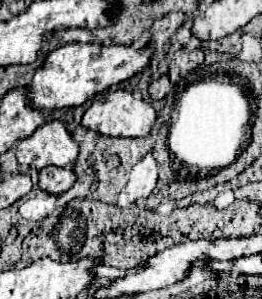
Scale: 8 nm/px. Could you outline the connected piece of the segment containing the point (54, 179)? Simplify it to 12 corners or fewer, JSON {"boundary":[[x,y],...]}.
{"boundary":[[69,167],[39,171],[39,189],[61,195],[75,183]]}

